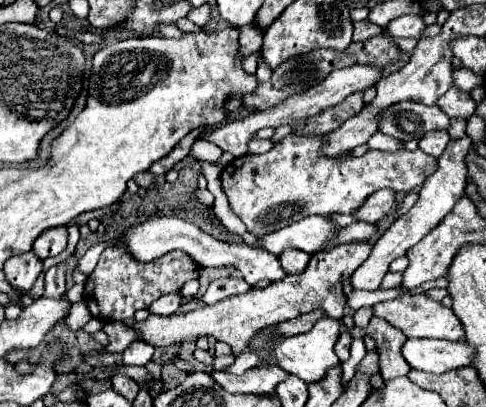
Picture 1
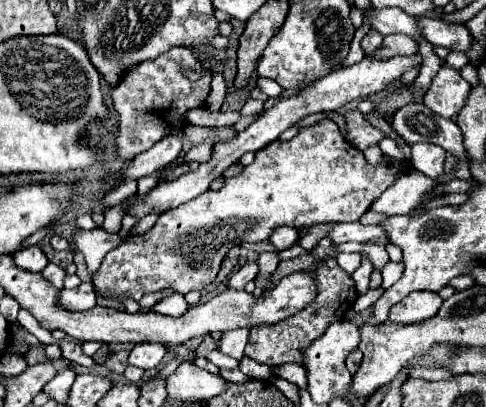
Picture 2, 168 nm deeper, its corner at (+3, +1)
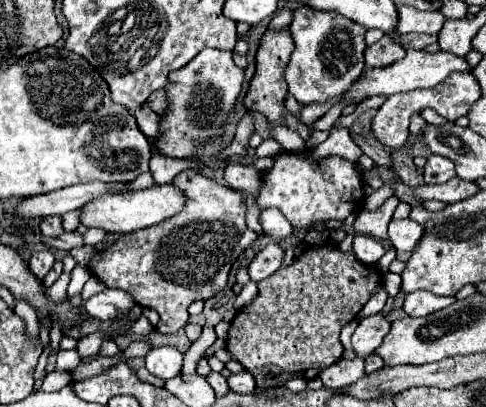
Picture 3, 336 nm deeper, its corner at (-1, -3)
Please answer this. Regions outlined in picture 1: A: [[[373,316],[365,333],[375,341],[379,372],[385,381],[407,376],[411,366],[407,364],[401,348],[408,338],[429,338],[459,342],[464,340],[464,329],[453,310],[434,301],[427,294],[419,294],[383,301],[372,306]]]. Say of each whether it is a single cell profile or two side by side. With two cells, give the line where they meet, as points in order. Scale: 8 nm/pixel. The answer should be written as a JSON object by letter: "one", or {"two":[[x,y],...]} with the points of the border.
{"A":{"two":[[373,316],[384,318],[398,328],[407,338]]}}

